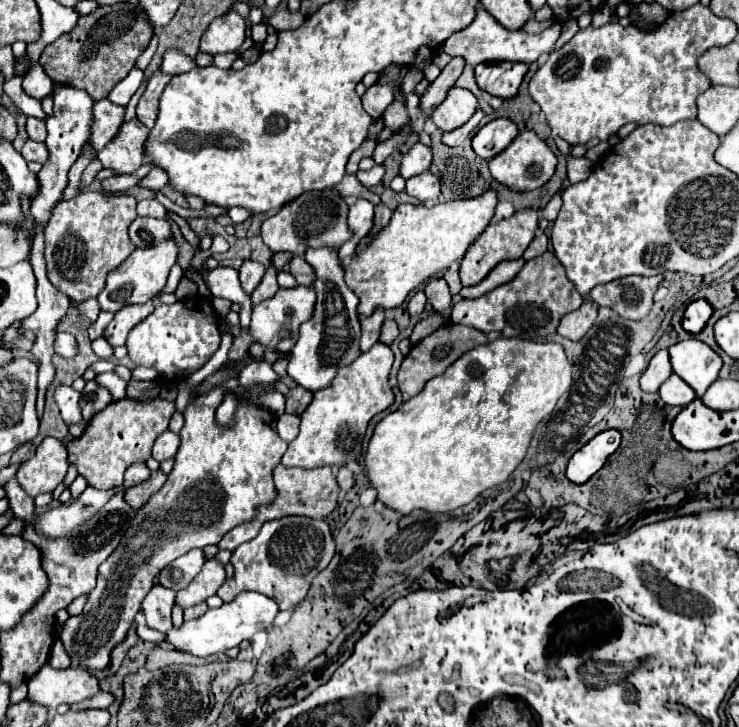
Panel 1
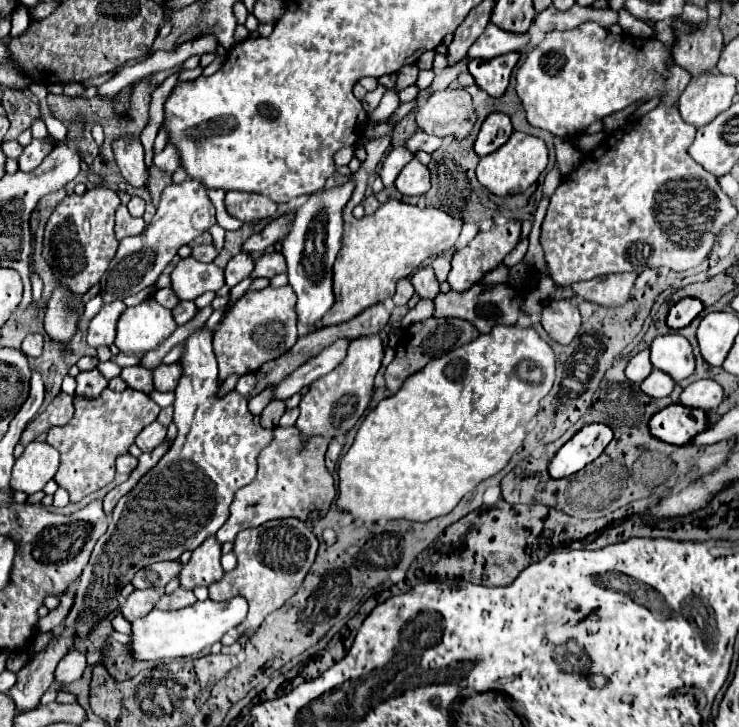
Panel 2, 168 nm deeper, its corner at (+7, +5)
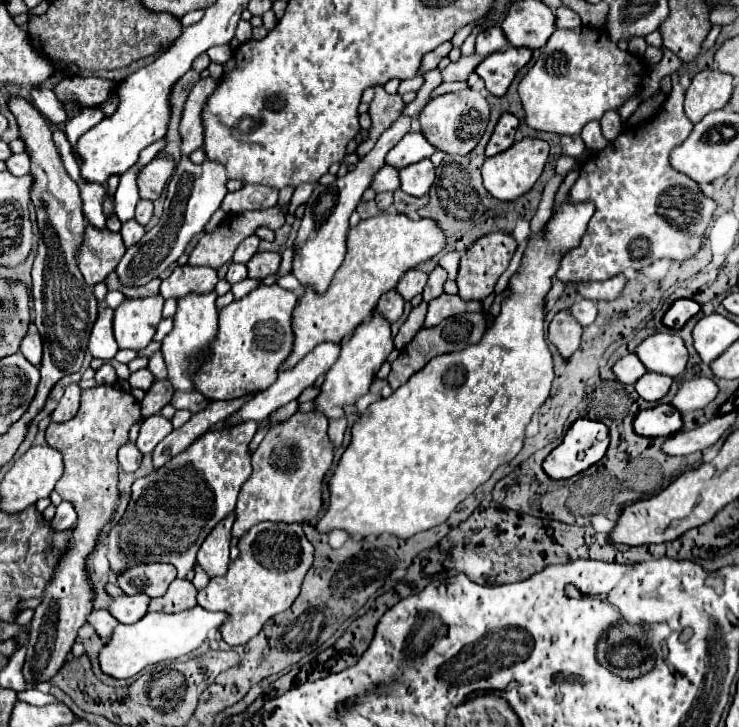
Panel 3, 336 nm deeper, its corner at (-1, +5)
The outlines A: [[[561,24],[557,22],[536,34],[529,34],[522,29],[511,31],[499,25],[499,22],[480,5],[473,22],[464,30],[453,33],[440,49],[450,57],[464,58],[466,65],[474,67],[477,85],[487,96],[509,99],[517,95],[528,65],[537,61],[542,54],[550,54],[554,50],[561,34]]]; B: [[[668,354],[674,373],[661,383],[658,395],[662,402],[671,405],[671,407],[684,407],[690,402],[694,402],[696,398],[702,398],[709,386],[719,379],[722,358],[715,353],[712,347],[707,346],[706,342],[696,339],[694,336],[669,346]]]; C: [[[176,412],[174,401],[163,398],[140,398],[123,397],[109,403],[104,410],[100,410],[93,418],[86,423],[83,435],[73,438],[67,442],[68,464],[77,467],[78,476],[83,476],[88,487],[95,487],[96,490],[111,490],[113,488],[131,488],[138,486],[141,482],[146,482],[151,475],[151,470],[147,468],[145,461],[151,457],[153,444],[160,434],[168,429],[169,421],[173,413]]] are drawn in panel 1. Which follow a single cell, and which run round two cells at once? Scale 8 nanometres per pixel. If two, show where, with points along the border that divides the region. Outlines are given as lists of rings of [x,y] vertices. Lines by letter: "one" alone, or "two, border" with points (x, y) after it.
A: two, border (527, 65), (523, 61), (504, 60), (484, 61), (474, 67)
B: two, border (674, 373), (690, 387), (696, 397)
C: two, border (144, 463), (141, 461), (133, 463), (124, 472), (123, 484)

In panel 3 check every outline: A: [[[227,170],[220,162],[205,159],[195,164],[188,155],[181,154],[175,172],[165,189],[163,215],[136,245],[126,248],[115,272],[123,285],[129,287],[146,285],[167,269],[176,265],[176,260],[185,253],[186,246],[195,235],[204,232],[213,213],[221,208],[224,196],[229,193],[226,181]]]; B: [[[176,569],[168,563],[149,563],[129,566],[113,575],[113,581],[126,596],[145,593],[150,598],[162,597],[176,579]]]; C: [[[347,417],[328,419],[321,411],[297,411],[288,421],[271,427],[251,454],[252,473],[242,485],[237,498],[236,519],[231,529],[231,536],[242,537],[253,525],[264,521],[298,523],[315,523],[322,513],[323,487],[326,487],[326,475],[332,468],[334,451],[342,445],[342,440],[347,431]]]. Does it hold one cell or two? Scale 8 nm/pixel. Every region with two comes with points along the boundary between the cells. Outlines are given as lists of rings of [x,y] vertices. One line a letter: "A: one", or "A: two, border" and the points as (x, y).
A: one
B: one
C: two, border (329, 419), (326, 431), (335, 448)

